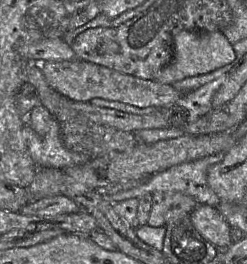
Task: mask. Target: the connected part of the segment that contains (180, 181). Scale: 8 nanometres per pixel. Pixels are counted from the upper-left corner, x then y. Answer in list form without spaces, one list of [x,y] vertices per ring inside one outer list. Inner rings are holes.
[[[220,152],[198,160],[172,166],[165,171],[151,175],[140,185],[126,191],[111,195],[111,202],[120,202],[129,198],[140,198],[141,196],[154,192],[180,192],[189,195],[200,204],[217,207],[220,198],[209,187],[207,173],[210,166],[223,160],[227,152]]]

